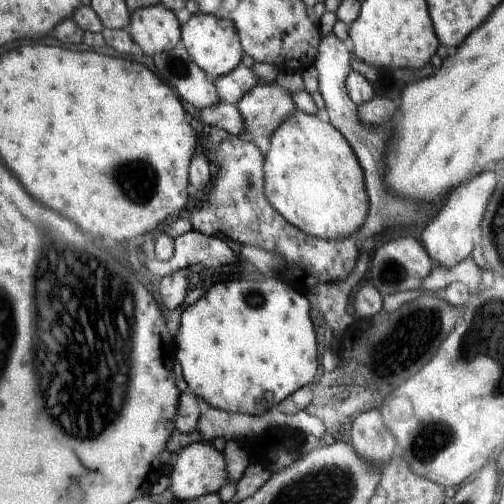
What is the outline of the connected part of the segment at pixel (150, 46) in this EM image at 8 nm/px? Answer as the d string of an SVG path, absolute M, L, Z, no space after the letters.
M161 2L130 12L131 37L146 56L172 50L181 42L181 24Z

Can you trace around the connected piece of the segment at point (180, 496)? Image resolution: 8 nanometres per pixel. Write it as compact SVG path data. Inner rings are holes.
M191 443L176 454L169 477L169 489L174 494L174 499L187 501L210 493L217 494L229 482L226 457L212 443Z

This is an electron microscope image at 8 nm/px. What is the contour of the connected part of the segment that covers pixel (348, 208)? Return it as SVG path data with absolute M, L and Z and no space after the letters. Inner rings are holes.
M296 110L270 136L271 146L265 155L264 192L268 202L292 226L317 239L354 238L358 228L368 216L369 197L365 191L365 178L362 167L354 154L353 148L332 124L323 122L316 115L309 115ZM302 169L302 186L298 190L290 190L294 186L292 170Z

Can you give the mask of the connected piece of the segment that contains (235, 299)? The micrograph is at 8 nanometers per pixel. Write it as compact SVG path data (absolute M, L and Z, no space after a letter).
M279 278L218 282L182 311L175 340L182 376L193 395L229 413L270 412L299 388L311 385L318 372L318 344L310 319L310 304L304 294Z

